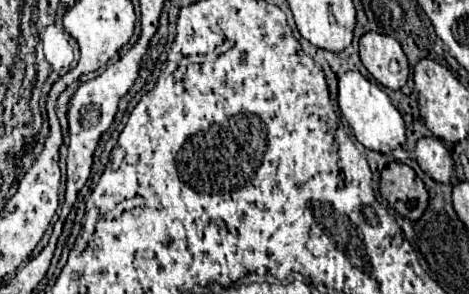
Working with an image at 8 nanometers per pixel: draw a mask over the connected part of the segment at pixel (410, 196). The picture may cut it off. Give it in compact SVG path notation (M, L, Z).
M388 163L380 173L380 193L394 211L416 221L429 203L429 194L412 167L404 163Z

